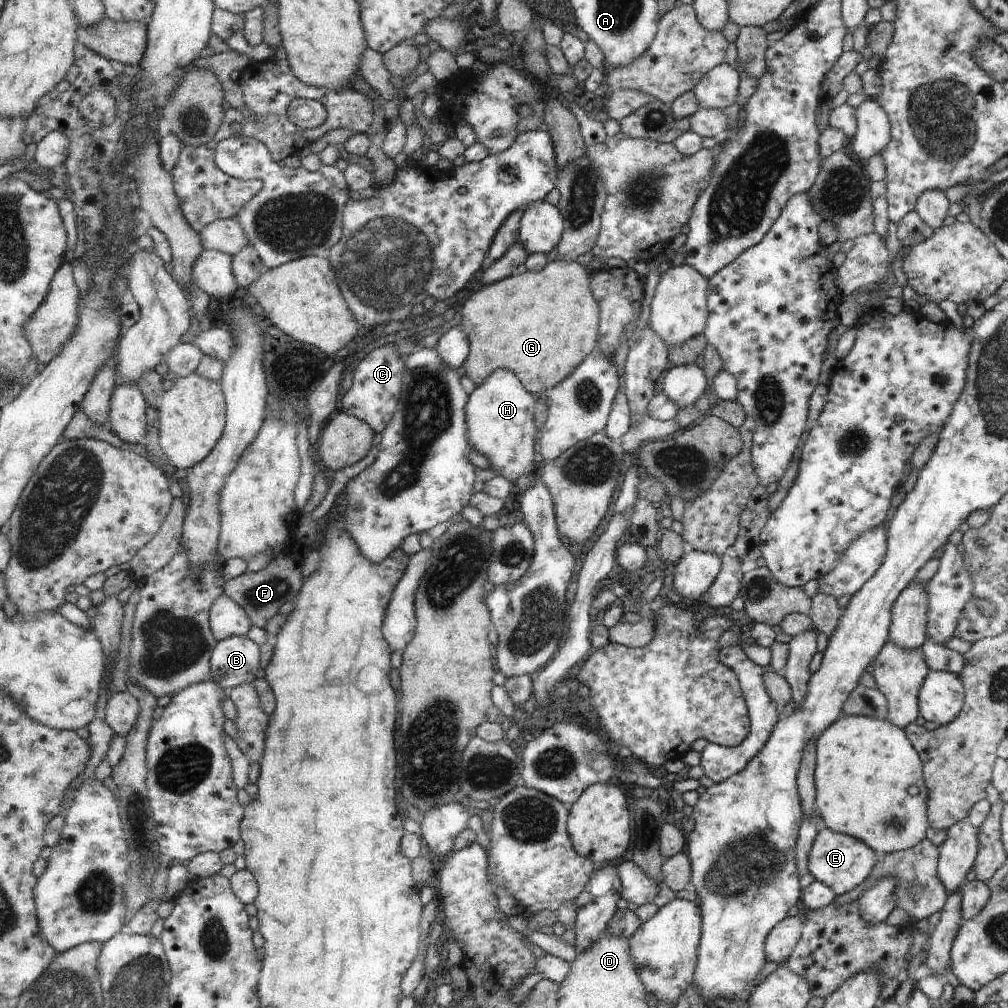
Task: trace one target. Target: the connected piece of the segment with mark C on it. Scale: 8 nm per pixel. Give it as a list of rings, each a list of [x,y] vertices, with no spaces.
[[[387,344],[372,351],[363,361],[359,362],[355,370],[352,390],[340,399],[342,408],[346,408],[348,414],[358,416],[373,426],[376,432],[383,433],[390,422],[394,420],[399,405],[397,404],[404,384],[405,363],[411,354],[400,354],[397,345]]]

